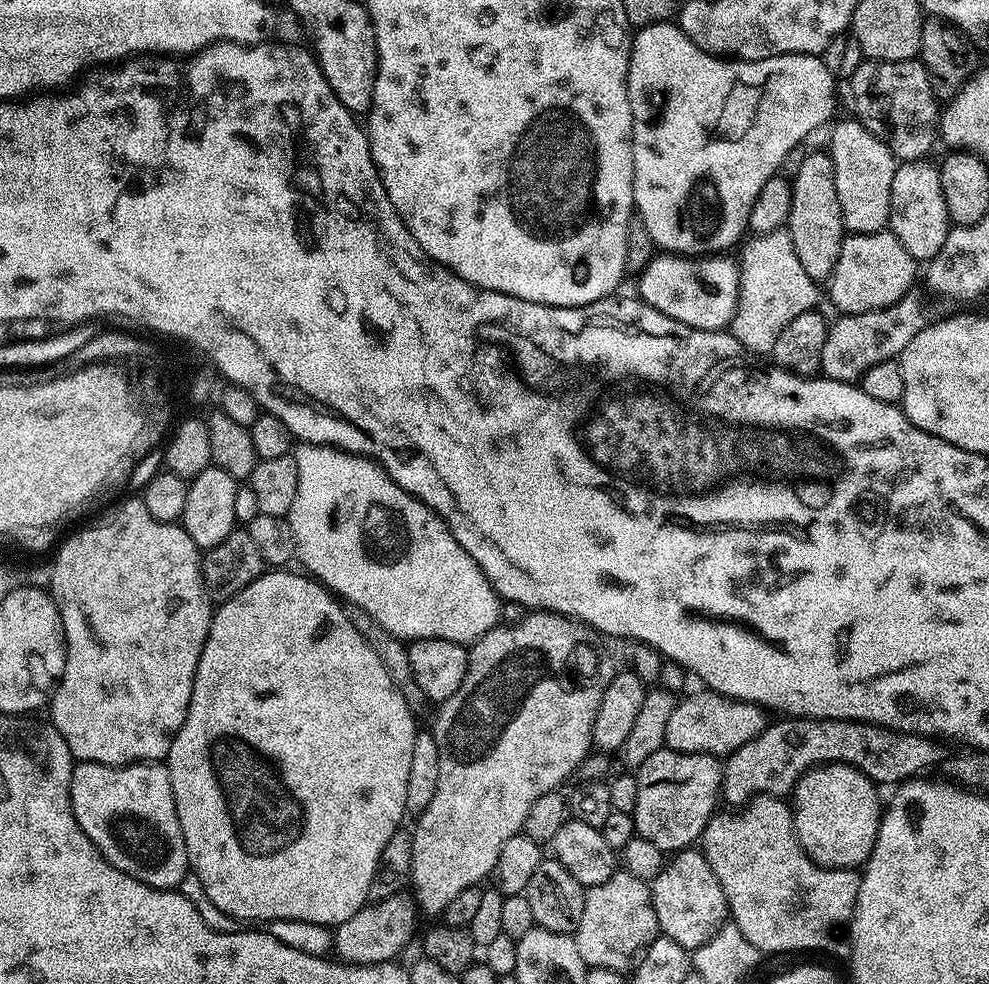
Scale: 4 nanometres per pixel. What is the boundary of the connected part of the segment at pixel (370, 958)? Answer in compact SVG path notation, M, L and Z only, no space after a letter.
M411 895L391 896L386 900L369 902L346 922L335 925L332 947L337 961L346 964L387 964L407 946L416 932L417 909Z

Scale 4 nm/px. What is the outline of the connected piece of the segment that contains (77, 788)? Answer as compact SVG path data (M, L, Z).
M80 762L72 769L68 789L78 826L112 865L152 888L179 889L190 869L168 769L163 763L115 768Z

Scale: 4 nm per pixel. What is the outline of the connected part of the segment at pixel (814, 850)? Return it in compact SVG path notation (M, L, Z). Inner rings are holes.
M822 764L812 769L796 784L796 791L790 800L793 811L796 836L807 852L809 858L821 868L851 868L859 869L867 864L872 857L874 842L878 838L880 817L882 815L882 800L877 785L866 774L849 764Z

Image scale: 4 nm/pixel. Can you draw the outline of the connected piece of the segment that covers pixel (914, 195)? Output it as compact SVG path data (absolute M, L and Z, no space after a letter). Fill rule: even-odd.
M931 159L905 160L897 163L894 182L890 182L890 214L888 215L888 228L896 235L898 242L906 246L906 250L918 262L927 262L942 250L942 242L946 242L946 234L950 227L946 198L942 198L942 178L939 167L931 164Z

